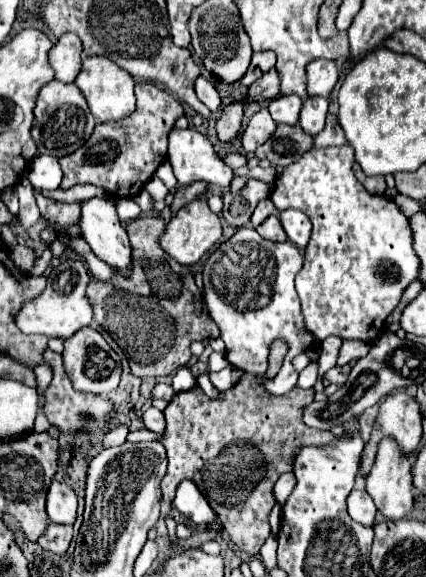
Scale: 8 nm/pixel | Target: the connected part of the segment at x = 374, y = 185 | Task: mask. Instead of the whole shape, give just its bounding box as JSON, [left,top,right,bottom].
[353,162,385,194]

